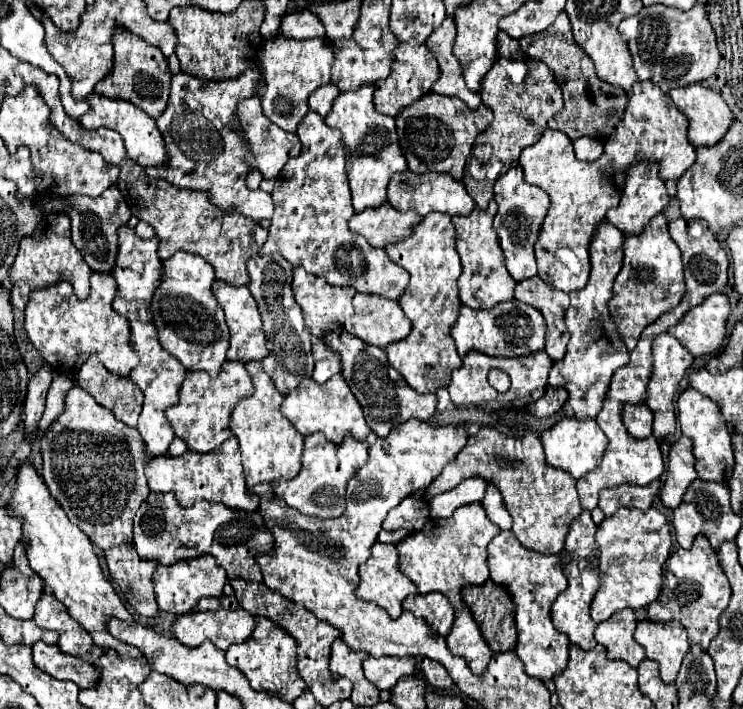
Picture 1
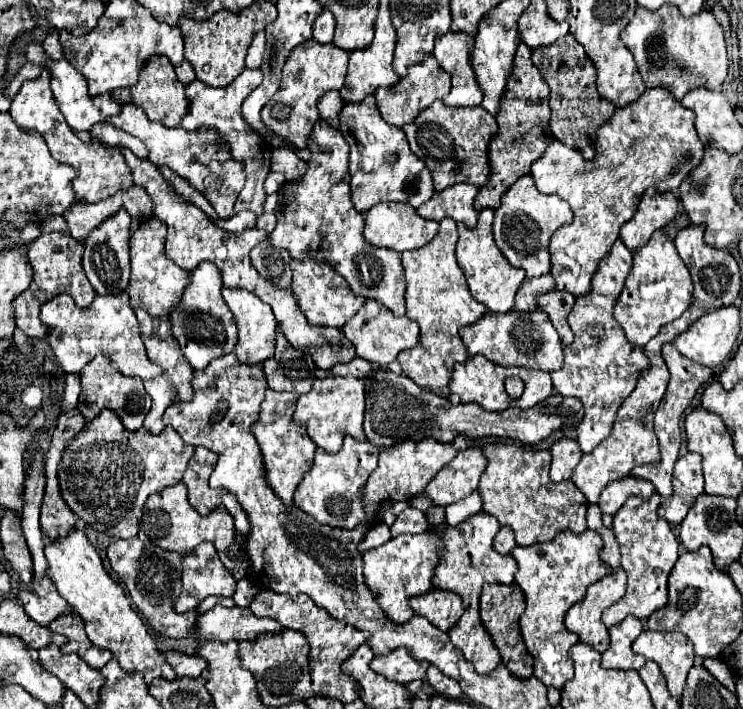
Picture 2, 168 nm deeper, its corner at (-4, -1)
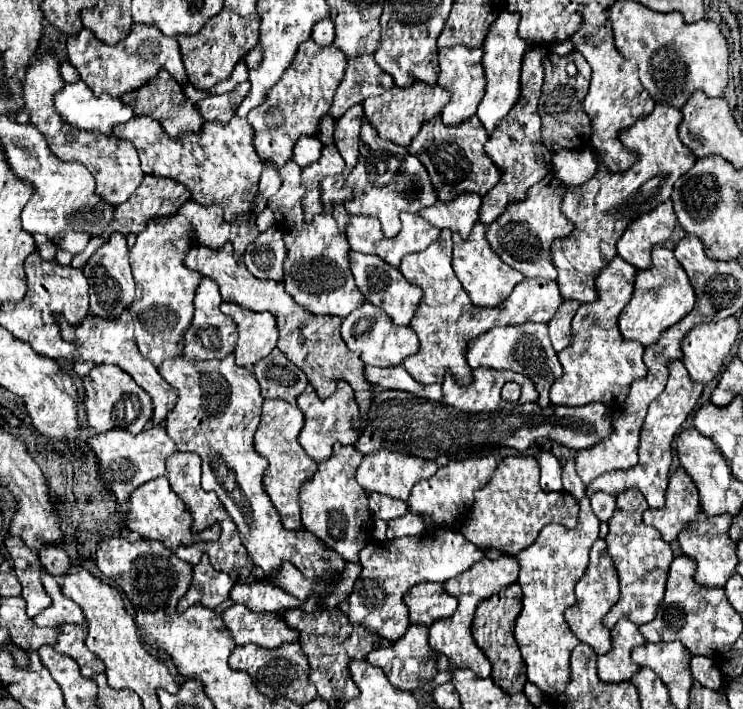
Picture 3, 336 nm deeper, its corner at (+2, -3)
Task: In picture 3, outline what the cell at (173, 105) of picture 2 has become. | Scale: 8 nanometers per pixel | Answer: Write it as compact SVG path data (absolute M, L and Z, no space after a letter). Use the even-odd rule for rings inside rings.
M159 71L159 75L155 79L151 79L147 85L139 87L137 91L133 93L127 93L121 97L127 105L133 107L133 111L137 115L147 115L151 119L157 119L161 123L161 127L175 139L179 135L185 135L185 133L199 133L201 127L203 127L203 119L199 115L199 111L195 111L195 105L185 97L181 85L171 79L171 75L167 71Z

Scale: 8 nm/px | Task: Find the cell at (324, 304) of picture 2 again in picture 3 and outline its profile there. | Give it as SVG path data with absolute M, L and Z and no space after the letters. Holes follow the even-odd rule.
M287 161L285 167L279 169L279 173L283 177L283 185L269 199L269 209L275 213L277 227L279 231L283 231L283 239L287 245L287 259L283 263L285 289L301 307L309 309L311 313L337 315L345 319L351 311L359 309L365 303L365 295L355 287L355 279L349 269L349 243L345 239L345 233L339 231L333 219L333 205L343 205L347 199L351 199L345 193L345 175L321 179L323 213L315 215L313 221L305 221L301 209L305 185L299 183L301 167L295 161Z

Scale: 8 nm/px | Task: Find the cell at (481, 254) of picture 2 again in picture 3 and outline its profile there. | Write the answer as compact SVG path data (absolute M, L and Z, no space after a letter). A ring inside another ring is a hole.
M475 223L473 231L467 239L453 235L453 269L459 277L459 281L463 283L465 291L469 293L473 305L477 305L477 307L497 307L511 295L513 287L525 279L523 275L519 275L519 271L505 265L501 261L501 257L489 247L489 243L485 239L483 223Z

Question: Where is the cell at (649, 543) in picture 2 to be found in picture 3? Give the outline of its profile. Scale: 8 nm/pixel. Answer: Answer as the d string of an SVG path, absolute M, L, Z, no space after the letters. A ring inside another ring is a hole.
M625 491L617 497L617 509L609 519L609 535L605 537L605 541L621 583L621 597L603 619L609 629L613 629L619 619L629 619L635 625L653 621L657 607L665 595L665 581L669 565L673 561L673 551L671 545L661 539L661 533L655 527L647 527L643 523L641 517L647 507L649 505L643 499L641 491Z

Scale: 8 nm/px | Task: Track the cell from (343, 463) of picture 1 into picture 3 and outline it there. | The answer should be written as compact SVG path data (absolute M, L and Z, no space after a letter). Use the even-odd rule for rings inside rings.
M333 445L333 455L327 463L319 463L317 473L301 487L299 505L301 519L309 533L315 533L319 541L337 551L343 561L359 563L359 551L371 543L373 515L367 505L367 495L355 481L355 471L363 455L353 445Z

